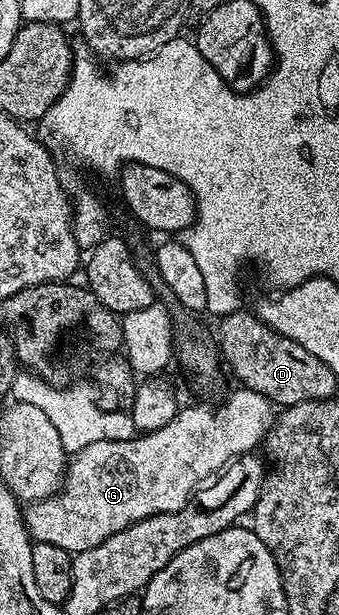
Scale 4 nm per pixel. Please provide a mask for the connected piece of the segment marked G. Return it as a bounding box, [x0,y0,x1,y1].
[25,388,277,555]

